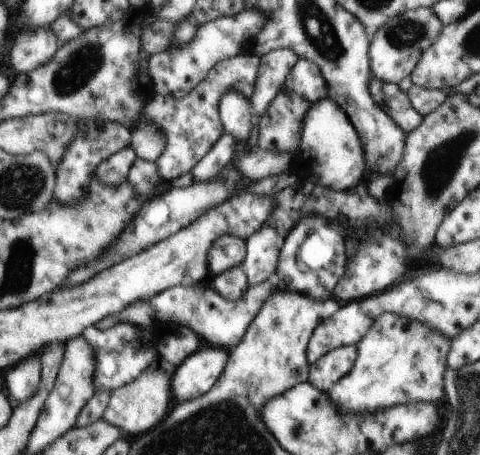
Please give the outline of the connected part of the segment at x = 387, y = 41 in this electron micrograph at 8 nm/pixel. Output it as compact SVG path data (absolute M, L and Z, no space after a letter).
M432 6L416 8L389 19L389 22L376 31L370 47L370 64L375 78L384 82L399 84L416 70L422 55L441 38L445 26L434 13Z

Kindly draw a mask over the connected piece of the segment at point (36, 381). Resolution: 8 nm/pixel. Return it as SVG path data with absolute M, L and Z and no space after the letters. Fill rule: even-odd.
M30 355L21 360L16 367L9 368L6 373L6 392L10 398L22 402L36 395L41 386L41 355Z

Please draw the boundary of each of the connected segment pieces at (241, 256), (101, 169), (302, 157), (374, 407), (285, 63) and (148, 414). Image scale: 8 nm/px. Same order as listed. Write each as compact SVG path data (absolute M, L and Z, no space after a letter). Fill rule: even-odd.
M220 236L214 240L208 256L208 271L210 277L222 274L234 268L241 266L246 260L246 242L237 236Z
M126 147L116 154L103 160L96 168L96 178L104 184L122 184L126 180L129 170L132 168L134 161L137 159L137 154L134 149Z
M325 97L310 109L304 120L301 144L294 153L291 171L301 181L310 181L334 192L348 191L363 182L364 146L350 118L336 101Z
M384 312L362 337L357 348L360 351L353 370L330 390L325 390L326 396L330 396L342 412L362 416L374 414L382 408L392 408L396 404L436 402L444 398L442 374L446 370L450 342L436 330L430 330L418 322L408 322L408 318L396 316L394 312Z
M290 48L274 49L261 56L254 92L249 98L258 116L264 115L269 104L280 94L299 58Z
M159 356L148 370L132 383L112 391L101 419L116 428L121 428L125 437L129 439L136 438L142 432L148 432L150 428L158 426L158 422L166 418L168 402L170 402L170 378L174 378L176 372L176 365L170 364L170 361Z

